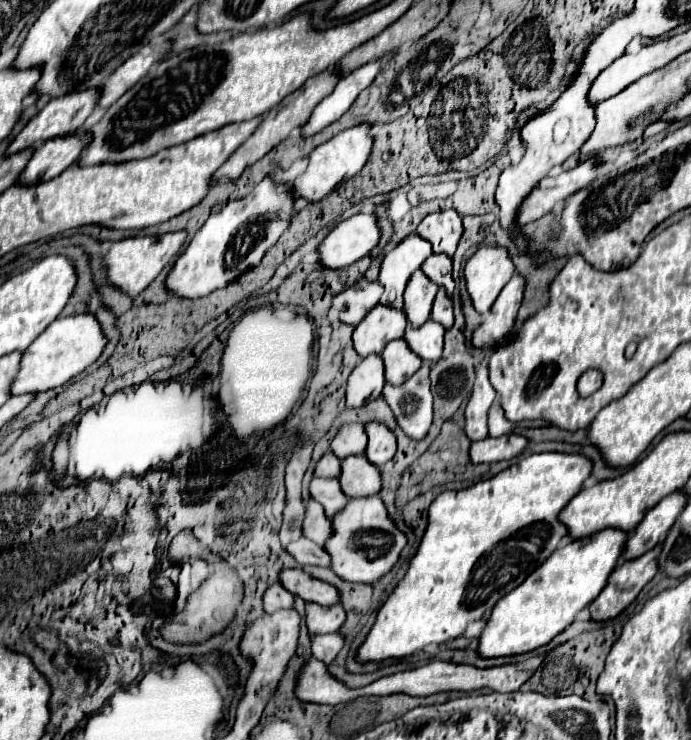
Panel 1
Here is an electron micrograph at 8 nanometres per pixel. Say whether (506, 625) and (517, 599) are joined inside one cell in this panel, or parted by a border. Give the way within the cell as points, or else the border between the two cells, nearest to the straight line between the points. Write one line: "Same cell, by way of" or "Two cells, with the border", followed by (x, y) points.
Same cell, by way of (509, 612)

